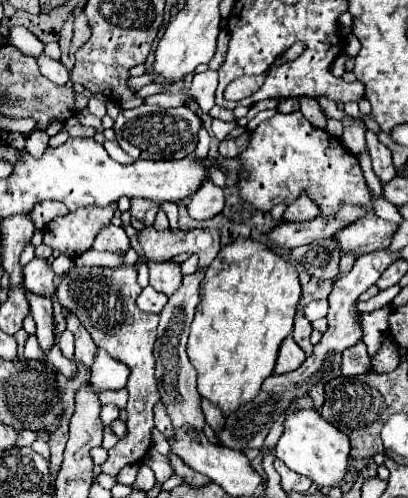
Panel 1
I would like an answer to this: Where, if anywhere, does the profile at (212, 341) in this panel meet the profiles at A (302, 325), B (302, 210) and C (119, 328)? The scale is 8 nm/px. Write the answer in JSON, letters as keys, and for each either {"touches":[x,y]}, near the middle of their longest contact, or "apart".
{"A":{"touches":[293,321]},"B":"apart","C":"apart"}

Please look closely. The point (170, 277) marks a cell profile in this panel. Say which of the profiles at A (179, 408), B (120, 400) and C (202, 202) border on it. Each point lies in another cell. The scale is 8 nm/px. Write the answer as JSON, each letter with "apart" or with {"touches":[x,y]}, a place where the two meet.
{"A":{"touches":[178,288]},"B":"apart","C":"apart"}

